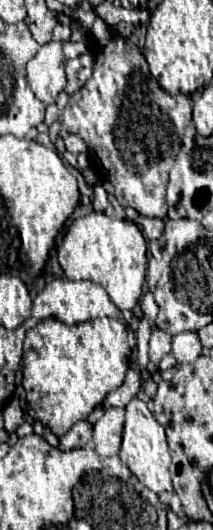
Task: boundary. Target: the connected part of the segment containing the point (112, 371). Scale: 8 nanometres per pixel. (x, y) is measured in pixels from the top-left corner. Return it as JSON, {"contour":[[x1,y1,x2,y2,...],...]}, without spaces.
{"contour":[[44,319,40,321,36,327,28,329,26,331,26,339,24,339,24,357,22,357,22,385,26,389,26,399,28,399,28,415,36,421,40,421,44,427,48,427,56,437,62,437,64,433,68,433,68,429,76,423,76,421,82,421,86,419,94,407,98,407,102,403,102,399,118,389,126,377,126,371,128,371,128,357,130,357,132,349,128,345,128,325,122,321,122,319,92,319,92,321,84,321,84,323,78,323,78,325,64,325,62,321,56,321,56,319]]}

